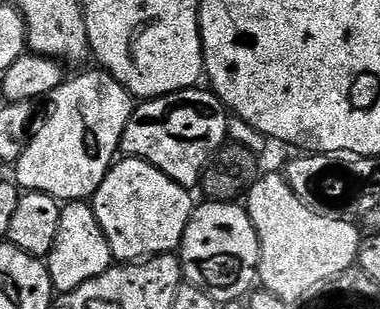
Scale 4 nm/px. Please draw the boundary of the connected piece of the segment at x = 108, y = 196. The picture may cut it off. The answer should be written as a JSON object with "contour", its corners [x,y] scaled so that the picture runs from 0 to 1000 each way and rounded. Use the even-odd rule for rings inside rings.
{"contour":[[[342,505],[311,518],[239,644],[250,709],[261,709],[271,761],[282,761],[300,835],[318,851],[358,851],[395,832],[463,822],[476,803],[476,777],[513,673],[513,650],[497,641],[497,625],[500,615],[489,602],[461,592],[397,528]]]}

